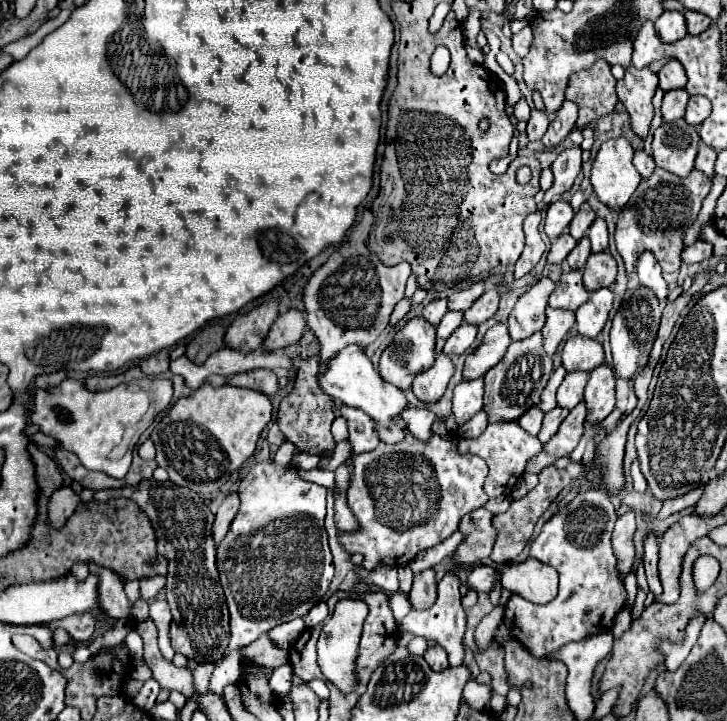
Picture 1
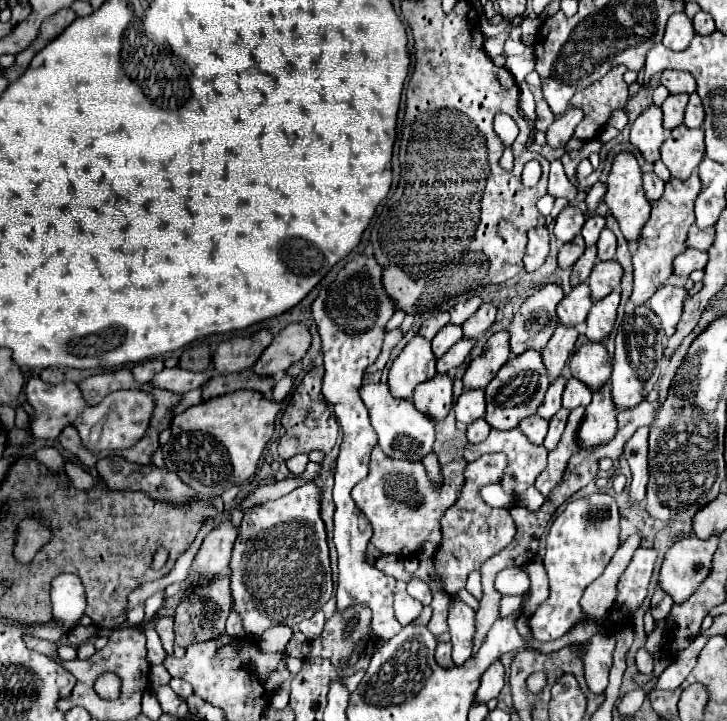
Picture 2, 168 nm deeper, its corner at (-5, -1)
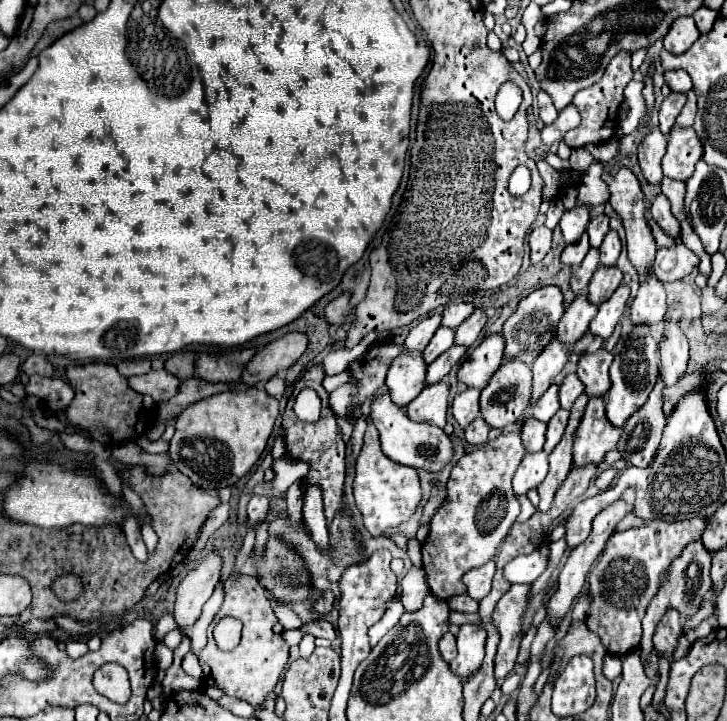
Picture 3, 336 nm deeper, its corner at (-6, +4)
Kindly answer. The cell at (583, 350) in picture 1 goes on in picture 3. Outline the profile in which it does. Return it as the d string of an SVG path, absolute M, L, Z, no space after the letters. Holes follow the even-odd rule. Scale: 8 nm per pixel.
M603 347L595 353L583 353L579 357L577 375L583 381L587 395L601 397L611 387L611 381L609 381L611 361L613 361L613 355Z

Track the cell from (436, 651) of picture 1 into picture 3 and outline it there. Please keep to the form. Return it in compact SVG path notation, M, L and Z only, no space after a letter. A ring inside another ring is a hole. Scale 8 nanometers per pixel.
M445 633L445 635L443 635L443 639L439 641L439 651L441 651L441 655L443 655L443 659L445 659L447 663L451 663L451 661L455 659L457 647L455 647L455 637L453 637L451 633Z

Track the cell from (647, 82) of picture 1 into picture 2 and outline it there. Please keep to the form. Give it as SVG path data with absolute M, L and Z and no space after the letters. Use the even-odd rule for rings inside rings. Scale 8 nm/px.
M658 106L646 108L630 130L630 142L640 150L646 162L660 160L660 146L666 140L664 128L662 128L662 110Z

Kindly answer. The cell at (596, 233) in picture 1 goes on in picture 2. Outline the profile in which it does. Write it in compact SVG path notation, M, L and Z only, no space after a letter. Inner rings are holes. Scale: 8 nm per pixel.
M604 228L598 240L598 260L612 260L616 254L616 236L612 234L612 230Z

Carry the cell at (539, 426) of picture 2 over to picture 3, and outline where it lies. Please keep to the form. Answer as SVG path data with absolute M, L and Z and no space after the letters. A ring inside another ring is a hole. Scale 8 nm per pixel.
M529 417L523 421L521 425L521 441L523 441L523 447L531 453L535 451L541 451L543 449L543 443L545 443L545 431L547 431L547 423L543 421L537 421L535 417Z

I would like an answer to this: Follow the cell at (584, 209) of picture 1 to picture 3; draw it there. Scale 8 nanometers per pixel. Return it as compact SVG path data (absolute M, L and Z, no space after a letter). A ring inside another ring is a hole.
M595 215L587 225L591 247L599 247L607 231L609 231L609 217L607 215Z

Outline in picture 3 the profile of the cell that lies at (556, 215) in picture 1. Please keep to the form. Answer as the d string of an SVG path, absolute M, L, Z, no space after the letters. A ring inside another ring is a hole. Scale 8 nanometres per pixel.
M577 205L569 211L565 211L559 221L565 243L575 243L579 239L579 235L583 235L583 231L587 229L587 223L589 223L589 209L585 205Z

